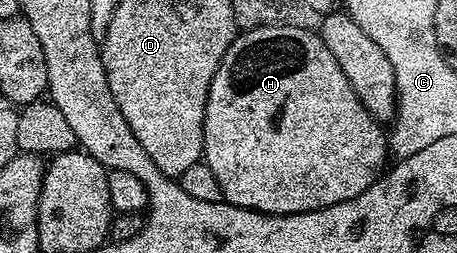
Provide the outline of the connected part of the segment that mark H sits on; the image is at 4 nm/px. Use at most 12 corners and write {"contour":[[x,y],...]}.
{"contour":[[313,28],[239,32],[208,91],[222,200],[356,199],[388,133]]}

